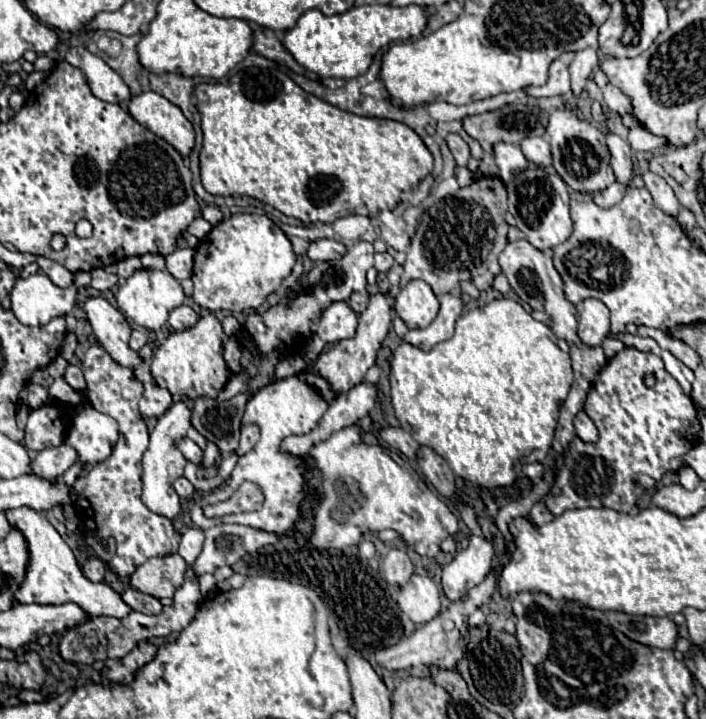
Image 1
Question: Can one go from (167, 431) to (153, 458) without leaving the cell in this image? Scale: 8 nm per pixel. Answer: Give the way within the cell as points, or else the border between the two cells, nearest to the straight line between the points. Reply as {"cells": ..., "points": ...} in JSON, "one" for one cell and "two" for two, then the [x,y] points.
{"cells":"one","points":[[157,444]]}

